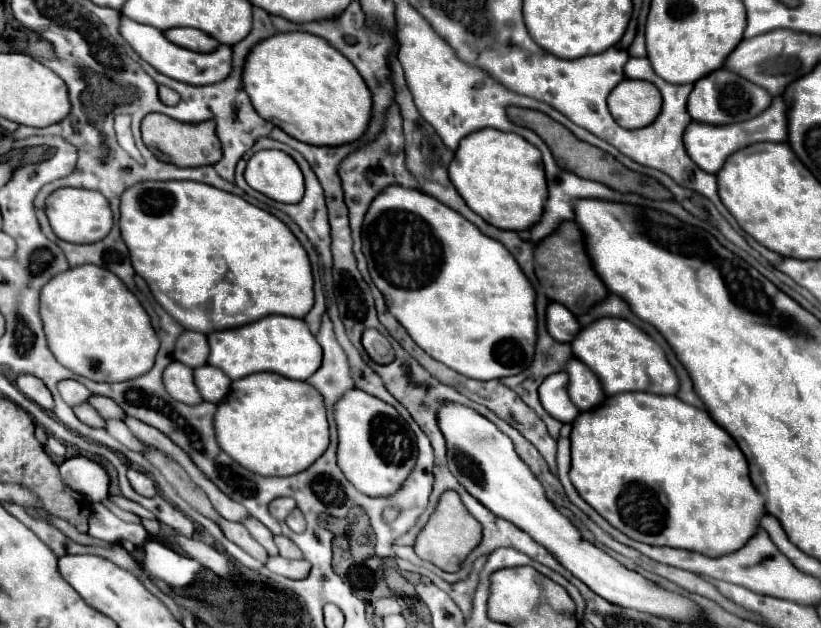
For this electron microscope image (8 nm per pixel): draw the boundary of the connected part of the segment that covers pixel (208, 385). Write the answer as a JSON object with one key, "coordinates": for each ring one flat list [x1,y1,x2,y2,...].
{"coordinates":[[209,364,195,368,193,376,195,376,195,386,201,398,207,402,215,402,215,404,227,394,227,388,231,384,229,376,225,376,219,368,209,366]]}

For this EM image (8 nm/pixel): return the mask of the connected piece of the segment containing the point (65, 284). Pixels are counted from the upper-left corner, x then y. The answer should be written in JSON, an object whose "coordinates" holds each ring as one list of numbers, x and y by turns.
{"coordinates":[[83,264,53,276,39,296,47,346,59,364,93,382,125,382,149,372,159,338,149,314,127,286,105,268]]}

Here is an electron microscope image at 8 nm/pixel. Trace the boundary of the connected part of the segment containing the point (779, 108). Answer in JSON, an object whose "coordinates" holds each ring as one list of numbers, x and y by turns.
{"coordinates":[[781,96,773,98,771,106,755,116,755,120,745,120,743,124,723,124,723,126,713,126,713,124,703,124,703,122,691,122,685,128,683,142,685,150,691,156,691,160,707,170,709,174,717,174,717,170,723,166,725,158,731,152,737,152,743,146,755,144,755,142,785,142,787,140,787,106]]}

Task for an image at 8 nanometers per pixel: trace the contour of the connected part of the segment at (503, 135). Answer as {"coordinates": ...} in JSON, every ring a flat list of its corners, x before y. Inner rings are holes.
{"coordinates":[[485,128,465,136,459,142,455,158,449,164,449,178,471,210,477,212,491,226,501,230,527,230,535,220,539,220,539,212,543,212,543,200,547,198,547,182,541,152,525,138,513,132]]}

